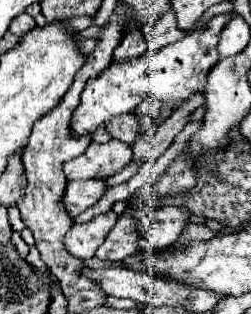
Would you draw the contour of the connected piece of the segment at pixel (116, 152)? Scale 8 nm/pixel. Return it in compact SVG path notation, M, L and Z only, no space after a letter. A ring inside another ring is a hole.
M111 139L107 143L91 143L87 151L63 165L63 173L73 179L107 179L129 165L133 159L131 145Z

